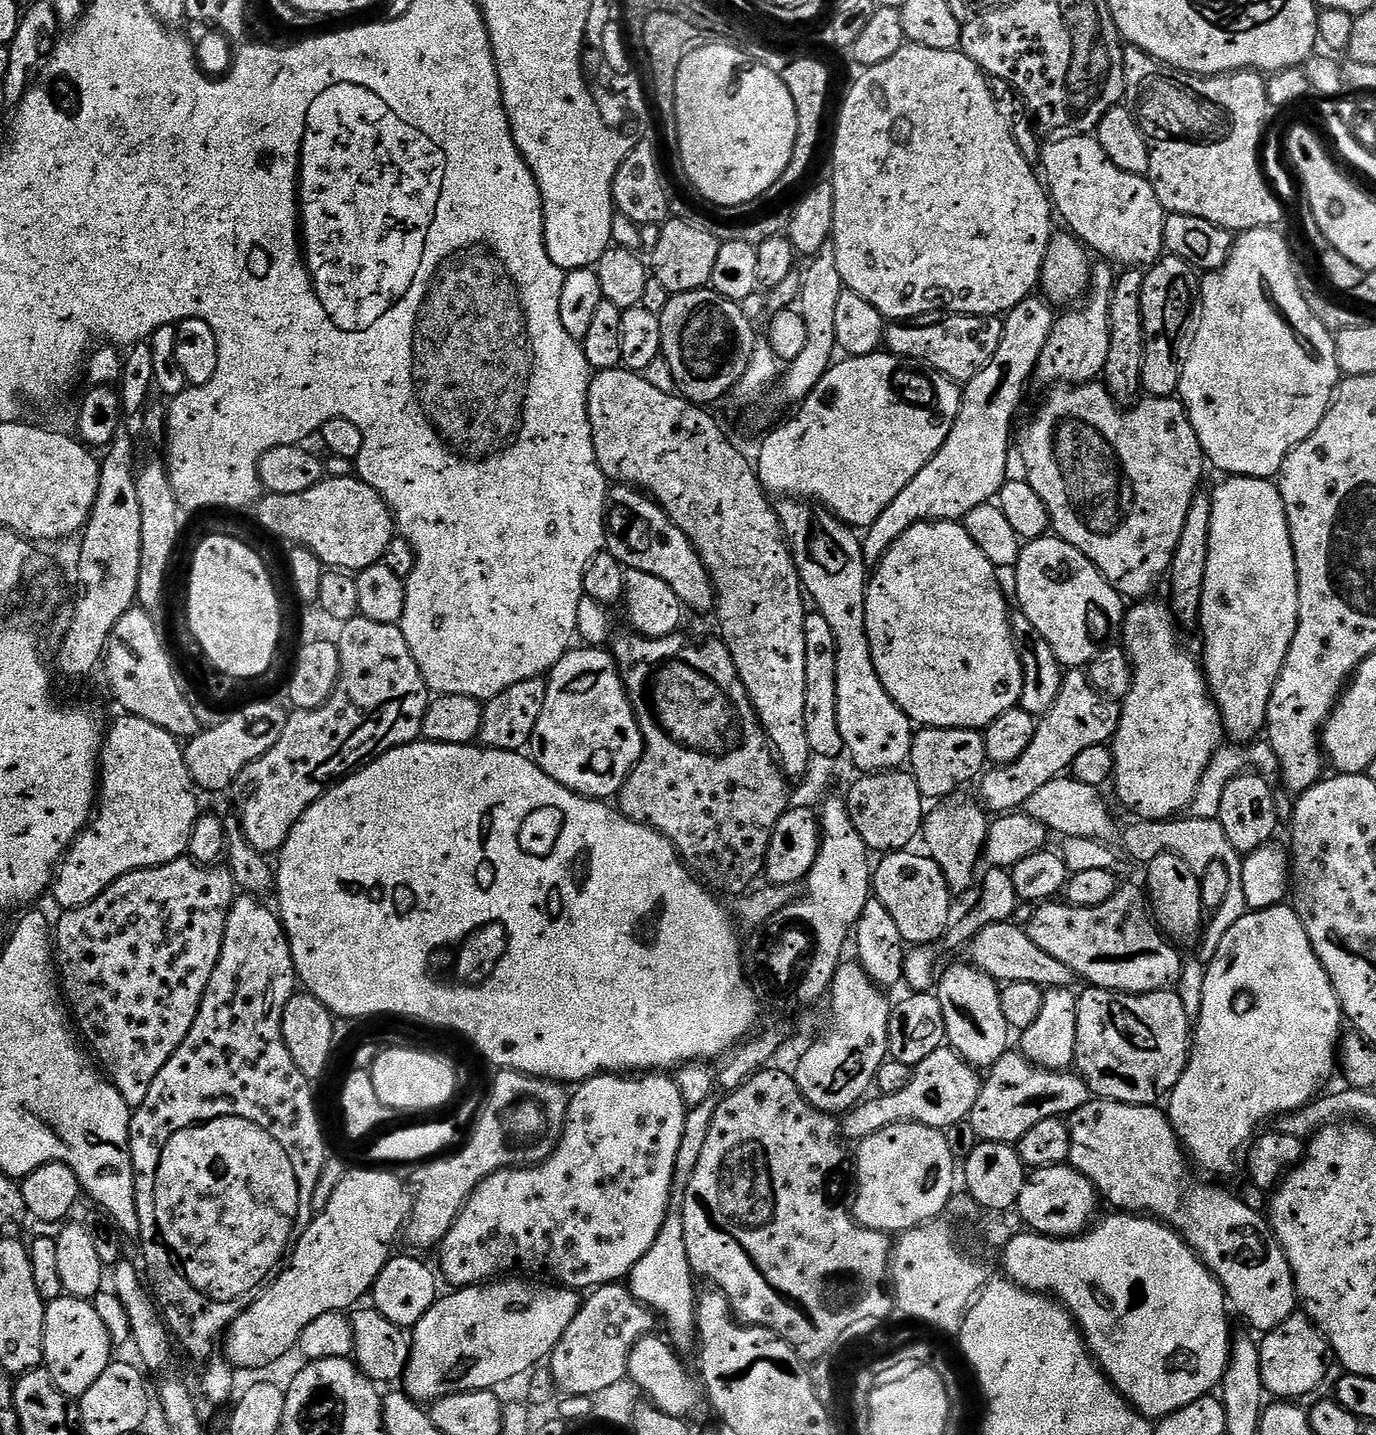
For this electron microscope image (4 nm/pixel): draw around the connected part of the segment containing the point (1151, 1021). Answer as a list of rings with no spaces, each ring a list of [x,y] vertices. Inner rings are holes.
[[[1085,987],[1085,992],[1079,993],[1076,1005],[1078,1006],[1078,1038],[1076,1039],[1075,1071],[1088,1084],[1089,1093],[1101,1100],[1113,1100],[1123,1104],[1159,1105],[1171,1093],[1172,1087],[1182,1078],[1184,1068],[1188,1065],[1190,1051],[1190,1021],[1186,1014],[1186,1006],[1182,1006],[1182,998],[1175,990],[1161,990],[1158,992],[1112,992],[1108,988]]]

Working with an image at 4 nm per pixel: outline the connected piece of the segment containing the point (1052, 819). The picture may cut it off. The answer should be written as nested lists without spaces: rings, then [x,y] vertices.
[[[1071,775],[1059,776],[1057,780],[1046,782],[1042,790],[1038,790],[1024,803],[1023,811],[1030,817],[1039,821],[1049,833],[1060,835],[1060,838],[1080,838],[1112,842],[1117,839],[1116,820],[1104,801],[1105,793],[1094,786],[1086,786],[1086,782],[1073,780]]]

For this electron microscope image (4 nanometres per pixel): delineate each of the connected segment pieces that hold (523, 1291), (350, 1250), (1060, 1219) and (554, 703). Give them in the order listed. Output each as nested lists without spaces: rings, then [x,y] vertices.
[[[504,1278],[499,1282],[457,1288],[449,1293],[449,1296],[441,1295],[410,1332],[412,1353],[404,1371],[402,1388],[417,1402],[435,1402],[450,1394],[483,1388],[496,1390],[499,1384],[523,1372],[531,1373],[537,1365],[551,1357],[562,1334],[566,1334],[566,1326],[574,1322],[574,1314],[578,1314],[582,1303],[579,1291],[548,1282],[533,1282],[528,1278]]]
[[[371,1167],[345,1171],[326,1210],[315,1213],[308,1223],[308,1229],[302,1234],[284,1273],[242,1314],[238,1314],[238,1318],[234,1318],[222,1340],[223,1355],[233,1369],[264,1368],[267,1364],[278,1363],[291,1348],[293,1351],[299,1345],[302,1330],[306,1330],[314,1318],[331,1312],[347,1313],[363,1301],[360,1300],[363,1296],[365,1299],[371,1293],[378,1274],[394,1255],[392,1247],[396,1239],[399,1236],[401,1239],[405,1231],[414,1199],[413,1193],[408,1193],[407,1186],[392,1173],[395,1171]]]
[[[1066,1163],[1029,1171],[1016,1208],[1031,1231],[1042,1236],[1071,1238],[1087,1232],[1097,1219],[1096,1200],[1098,1193],[1093,1184],[1071,1163]]]
[[[576,646],[546,679],[546,703],[530,741],[532,760],[571,792],[593,800],[615,797],[644,752],[644,739],[616,659],[600,646]]]

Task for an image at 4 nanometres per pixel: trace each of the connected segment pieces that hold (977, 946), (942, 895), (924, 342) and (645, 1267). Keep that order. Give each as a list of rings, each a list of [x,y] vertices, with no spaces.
[[[1016,922],[992,924],[986,926],[967,945],[971,963],[983,970],[990,979],[1001,985],[1013,984],[1014,982],[1030,982],[1041,990],[1050,988],[1072,988],[1077,983],[1078,977],[1066,962],[1058,962],[1046,950],[1041,950],[1037,944],[1028,936],[1023,927],[1020,928]]]
[[[905,850],[889,852],[879,857],[874,868],[872,887],[875,899],[886,906],[886,911],[894,917],[898,931],[902,934],[905,945],[932,946],[947,931],[953,919],[952,899],[954,893],[948,887],[948,880],[942,870],[927,854]]]
[[[948,314],[945,320],[928,322],[892,322],[887,325],[884,344],[893,356],[905,361],[921,360],[929,369],[941,372],[943,376],[957,382],[973,380],[994,358],[998,342],[1002,342],[1004,322],[998,316],[962,316]]]
[[[709,1099],[702,1102],[702,1106],[696,1106],[688,1110],[686,1118],[686,1126],[682,1126],[682,1143],[678,1145],[678,1160],[674,1162],[674,1180],[672,1182],[672,1193],[670,1193],[670,1202],[666,1220],[662,1222],[662,1228],[658,1230],[658,1238],[654,1238],[654,1246],[650,1246],[650,1250],[646,1250],[646,1254],[642,1254],[642,1258],[638,1258],[638,1262],[634,1266],[634,1270],[630,1270],[630,1274],[626,1278],[626,1287],[632,1293],[633,1298],[640,1304],[645,1304],[659,1320],[664,1324],[667,1339],[673,1348],[683,1350],[697,1343],[696,1334],[696,1302],[698,1299],[697,1281],[694,1279],[694,1273],[690,1266],[690,1254],[686,1254],[686,1222],[684,1221],[684,1199],[686,1198],[686,1186],[690,1186],[690,1178],[694,1178],[694,1169],[698,1167],[698,1161],[702,1154],[704,1143],[707,1136],[710,1135],[710,1122],[714,1122],[714,1110],[717,1101]]]

